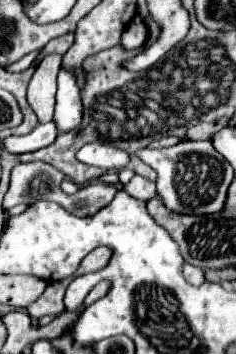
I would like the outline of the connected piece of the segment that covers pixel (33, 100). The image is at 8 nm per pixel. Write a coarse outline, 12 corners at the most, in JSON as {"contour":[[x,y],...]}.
{"contour":[[46,56],[28,84],[28,104],[40,122],[54,114],[62,56]]}

